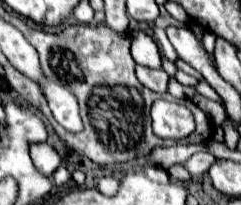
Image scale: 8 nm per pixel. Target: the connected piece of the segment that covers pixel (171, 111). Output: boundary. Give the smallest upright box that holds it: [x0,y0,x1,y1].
[152,99,194,140]

